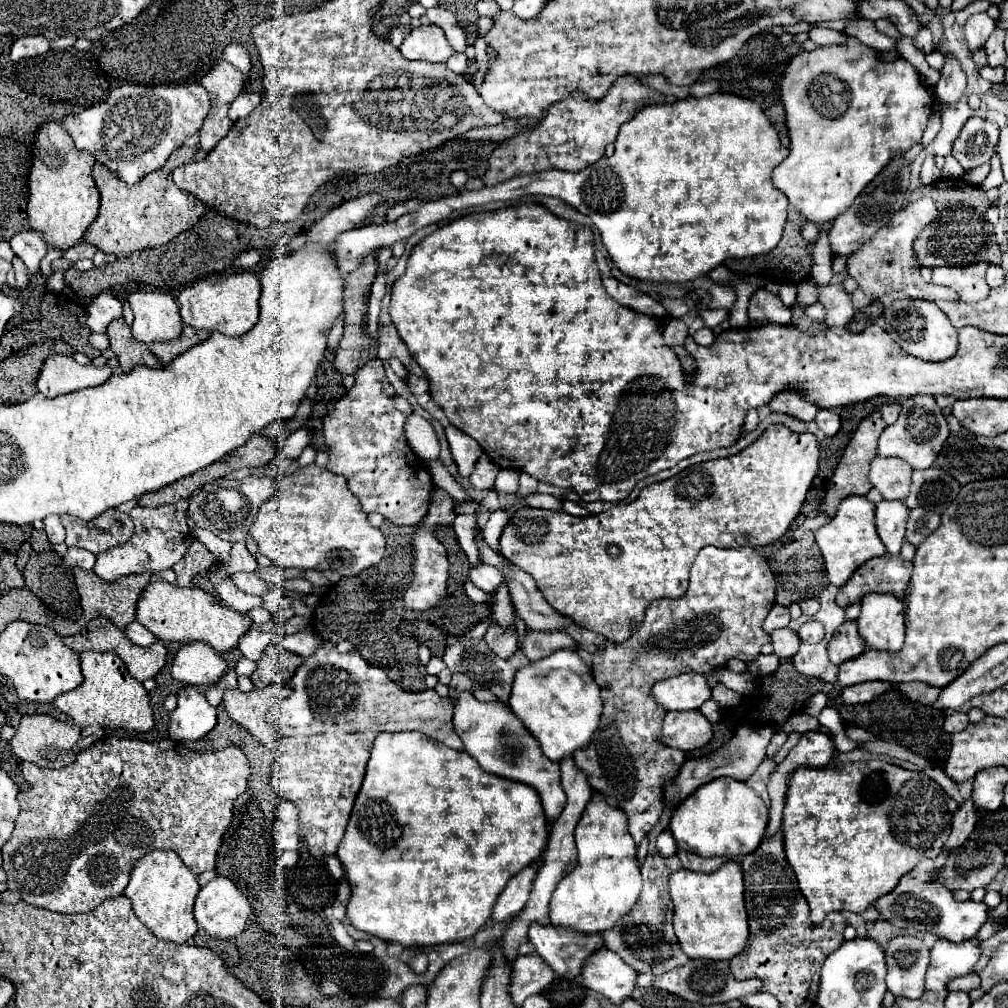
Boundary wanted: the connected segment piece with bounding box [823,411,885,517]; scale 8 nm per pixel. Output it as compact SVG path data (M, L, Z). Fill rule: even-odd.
M875 411L875 413L871 413L869 417L865 417L865 419L861 421L859 429L857 429L855 435L851 437L851 441L849 441L849 445L845 447L845 453L843 453L843 457L841 457L841 461L839 461L839 465L837 465L837 469L835 469L835 473L833 473L833 477L831 477L831 483L829 483L827 491L825 491L823 511L825 511L829 517L833 517L833 515L837 513L837 507L839 507L841 499L845 499L845 497L849 497L849 495L867 495L867 491L871 489L871 483L869 483L867 473L869 473L869 463L871 463L871 459L877 455L877 439L879 439L879 435L881 435L883 429L885 429L885 425L883 425L883 421L881 421L881 415L879 415L879 411Z

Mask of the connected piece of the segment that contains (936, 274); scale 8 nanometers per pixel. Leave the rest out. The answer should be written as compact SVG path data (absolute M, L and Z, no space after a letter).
M977 263L969 267L939 267L933 269L931 281L955 289L959 299L965 303L977 303L989 295L989 285L985 283L985 271L989 263Z

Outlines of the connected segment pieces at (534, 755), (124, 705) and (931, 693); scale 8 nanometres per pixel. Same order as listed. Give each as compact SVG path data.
M461 693L455 703L453 725L465 745L465 751L481 765L483 771L535 787L547 819L553 821L555 817L559 817L559 811L563 811L563 803L567 801L565 791L559 783L559 763L551 763L543 759L543 755L539 755L535 741L531 739L531 735L527 735L527 731L523 731L519 719L511 715L509 705L501 701L481 703L471 693Z
M81 653L81 671L83 671L83 683L59 695L53 703L73 719L77 725L103 725L103 727L123 727L131 731L145 733L153 727L153 709L149 705L149 695L143 689L143 685L133 679L119 659L119 655L111 653Z
M899 683L897 689L919 703L935 703L943 691L941 687L933 687L929 683Z

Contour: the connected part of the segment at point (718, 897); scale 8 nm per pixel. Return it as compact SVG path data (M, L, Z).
M737 861L725 863L711 875L679 869L669 879L669 893L675 905L673 929L689 959L729 961L743 951L749 937L749 921L743 903L743 873Z

